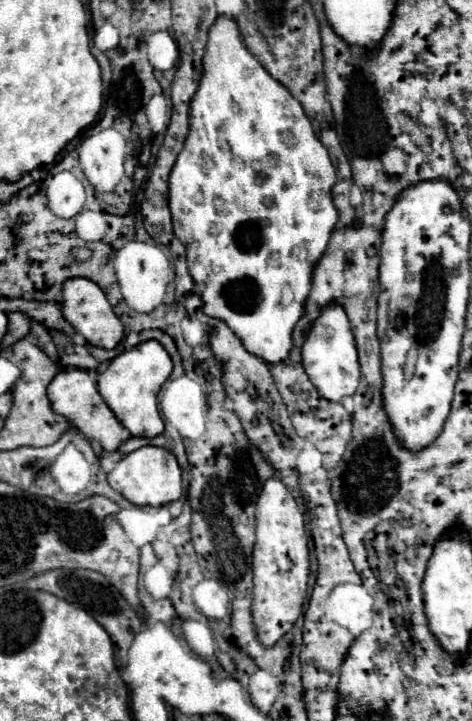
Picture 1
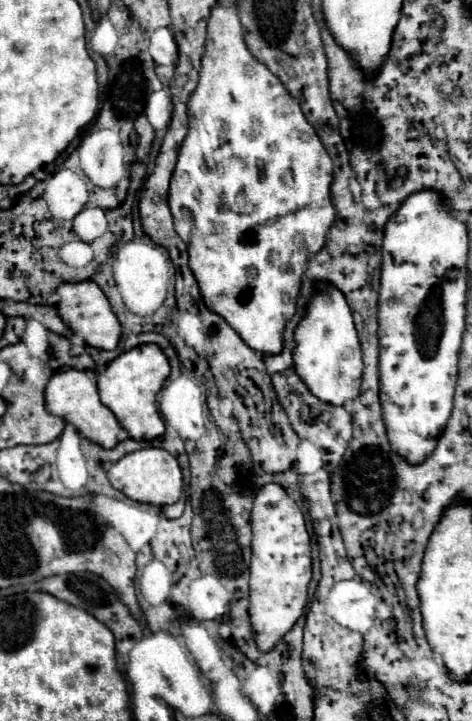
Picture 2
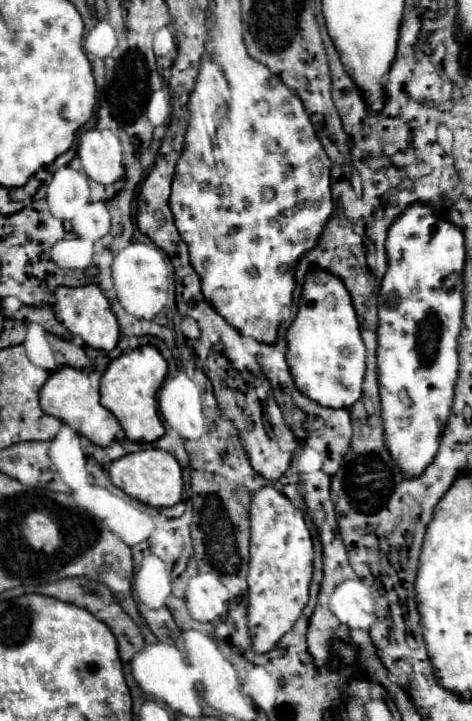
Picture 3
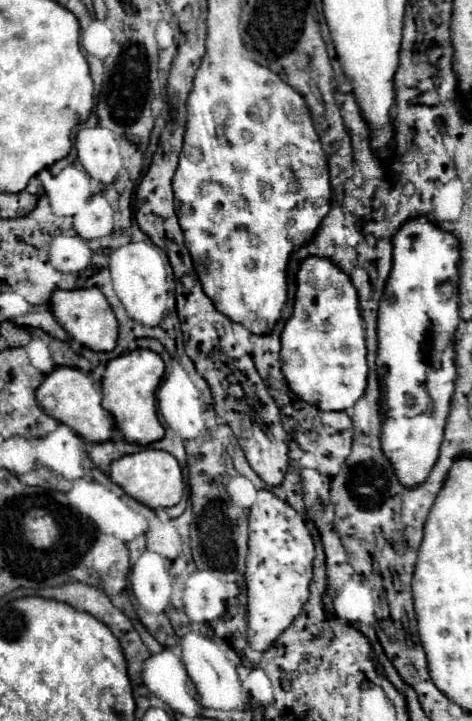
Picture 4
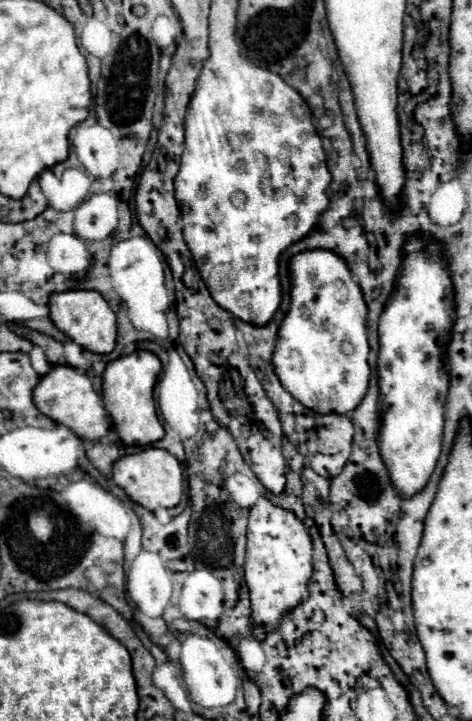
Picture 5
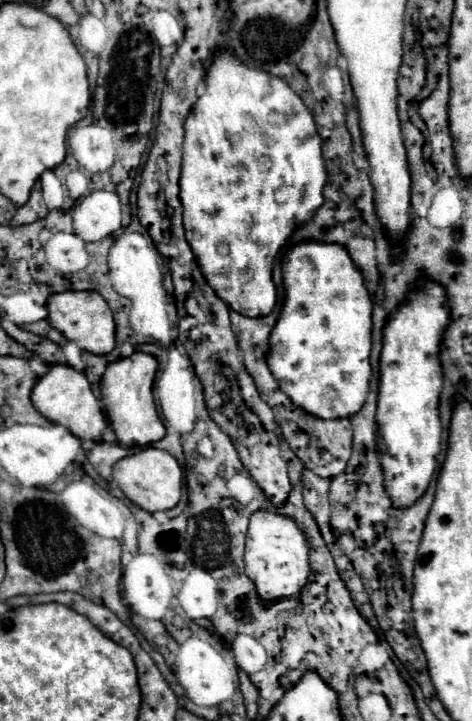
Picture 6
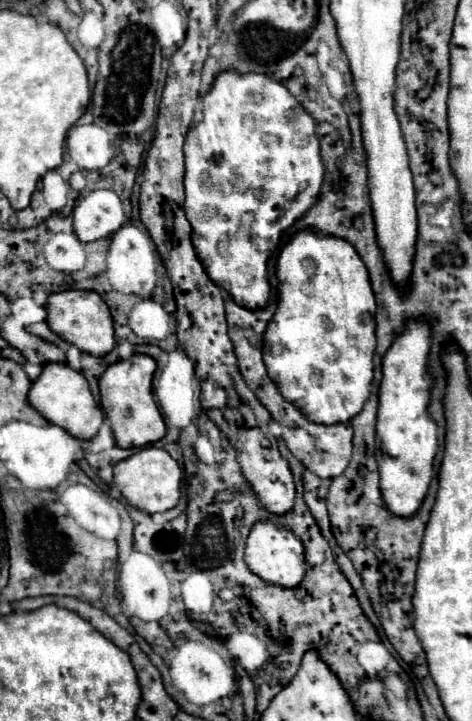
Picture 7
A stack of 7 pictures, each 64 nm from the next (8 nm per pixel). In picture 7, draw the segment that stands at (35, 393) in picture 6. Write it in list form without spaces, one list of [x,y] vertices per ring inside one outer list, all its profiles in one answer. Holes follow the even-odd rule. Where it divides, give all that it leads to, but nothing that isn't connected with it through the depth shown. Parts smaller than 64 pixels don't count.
[[[46,364],[38,380],[34,380],[28,400],[48,422],[64,428],[80,440],[92,440],[104,422],[104,412],[98,408],[94,396],[90,394],[86,378],[82,372],[72,370],[68,364]]]

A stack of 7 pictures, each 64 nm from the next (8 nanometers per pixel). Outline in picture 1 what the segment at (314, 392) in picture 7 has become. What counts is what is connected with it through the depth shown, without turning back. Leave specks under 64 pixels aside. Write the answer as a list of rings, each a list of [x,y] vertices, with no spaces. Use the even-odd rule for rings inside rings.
[[[338,304],[326,306],[320,312],[320,318],[312,322],[306,342],[302,346],[302,364],[322,398],[340,402],[344,396],[352,396],[356,392],[360,382],[360,364],[358,364],[358,352],[350,330],[350,322],[342,306]]]

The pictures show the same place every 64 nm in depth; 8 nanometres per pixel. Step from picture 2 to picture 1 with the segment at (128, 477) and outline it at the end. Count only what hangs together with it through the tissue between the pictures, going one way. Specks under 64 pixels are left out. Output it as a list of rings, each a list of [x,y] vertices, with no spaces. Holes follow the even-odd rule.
[[[144,446],[124,456],[108,474],[108,482],[116,492],[120,492],[136,506],[164,506],[168,502],[178,500],[182,494],[182,476],[176,456],[166,448],[158,446]]]

